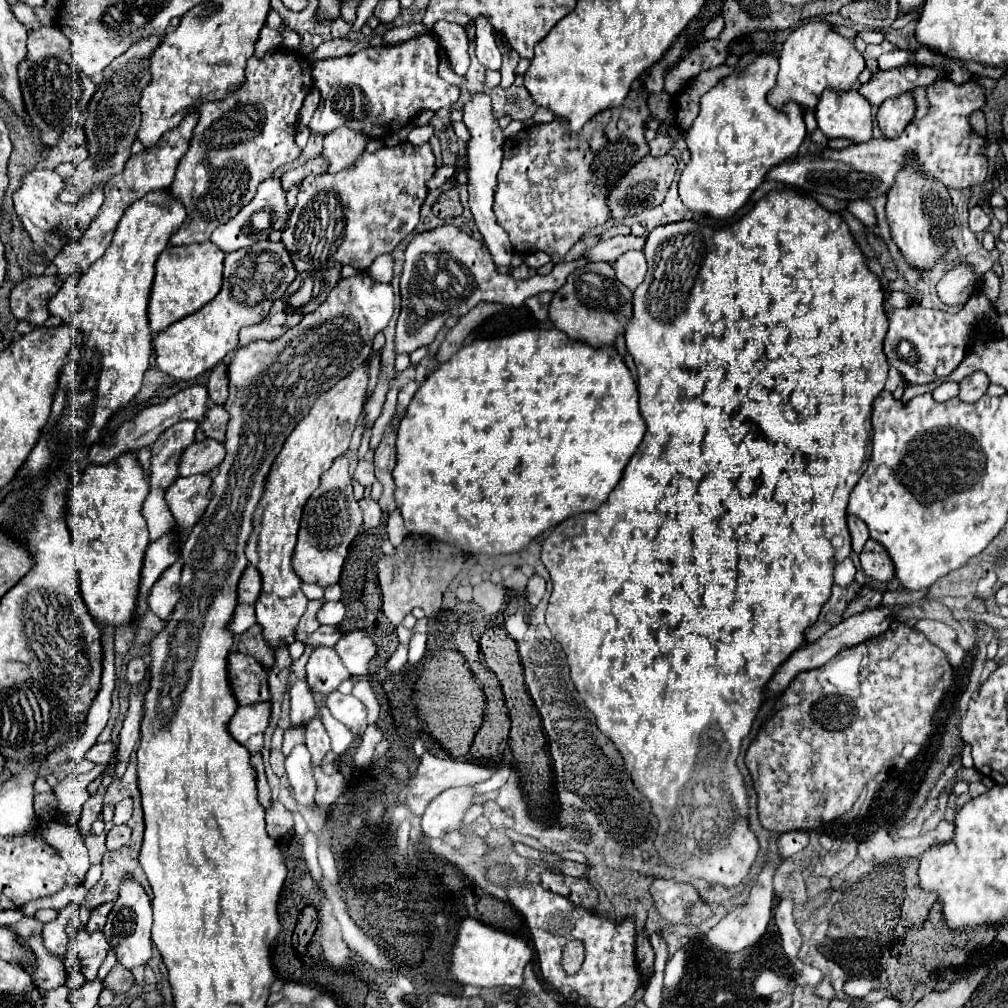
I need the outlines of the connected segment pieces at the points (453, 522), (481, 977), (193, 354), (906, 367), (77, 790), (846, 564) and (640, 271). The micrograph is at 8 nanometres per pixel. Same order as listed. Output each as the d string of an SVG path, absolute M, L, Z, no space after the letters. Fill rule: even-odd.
M523 329L501 339L477 339L461 347L449 361L441 363L433 373L429 373L429 377L413 395L407 413L399 423L397 465L393 469L397 509L401 511L409 533L431 535L443 543L459 547L467 555L497 557L517 553L545 529L555 527L557 523L575 513L595 511L603 501L607 501L609 493L621 479L625 465L637 451L643 435L645 421L641 419L637 405L637 387L615 347L605 347L603 351L599 351L589 343L585 345L567 337L559 329Z
M465 919L455 935L455 943L451 949L451 973L463 985L473 987L521 987L523 969L531 961L533 953L523 937L491 929L475 919Z
M259 241L251 247L229 253L225 257L223 287L217 297L199 311L183 317L179 323L173 323L153 339L159 371L179 381L189 381L213 369L237 349L239 329L259 323L269 313L271 305L285 295L295 275L297 273L291 267L291 257L287 255L283 243Z
M977 291L961 311L957 313L943 313L935 309L925 309L925 307L903 307L903 309L893 309L887 313L889 329L883 341L883 351L891 367L895 367L909 383L929 383L929 381L941 381L945 379L965 357L967 349L967 339L975 329L975 323L989 311L989 297ZM909 341L911 351L907 353L907 359L901 359L899 355L899 343Z
M97 765L91 773L79 775L79 777L75 777L75 779L69 777L69 779L65 779L65 781L61 781L61 783L57 785L55 795L57 795L57 799L61 801L61 811L63 811L65 815L73 815L73 817L79 817L79 815L81 815L81 807L83 807L83 803L85 803L87 797L89 797L87 785L89 785L99 773L103 773L103 767Z
M845 559L835 567L835 583L841 587L847 587L855 579L855 573L857 573L857 569L855 569L853 561Z
M627 251L627 253L623 253L615 261L613 267L615 267L617 279L631 291L635 291L643 283L645 273L647 273L647 261L645 261L643 251Z

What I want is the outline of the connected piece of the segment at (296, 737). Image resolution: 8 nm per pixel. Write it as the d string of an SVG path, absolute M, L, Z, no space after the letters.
M292 727L285 731L283 740L283 755L289 755L289 751L305 742L305 734L303 727Z

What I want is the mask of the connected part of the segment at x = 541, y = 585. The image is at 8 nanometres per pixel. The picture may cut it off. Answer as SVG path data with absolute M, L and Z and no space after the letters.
M533 575L527 583L527 601L535 607L545 595L545 581L539 575Z

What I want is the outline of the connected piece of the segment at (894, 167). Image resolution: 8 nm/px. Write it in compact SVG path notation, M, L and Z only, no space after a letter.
M943 77L927 87L929 111L923 119L911 121L901 137L897 139L871 139L867 143L849 145L841 151L825 149L821 157L801 157L797 155L791 163L781 163L771 171L771 179L797 185L805 191L833 195L835 199L855 201L855 199L875 199L887 195L895 185L895 177L903 171L905 163L913 159L917 163L917 175L935 179L949 189L965 191L973 185L981 185L987 179L989 163L985 155L987 137L979 135L971 123L969 115L981 111L987 105L985 89L973 79L957 85L949 77Z

